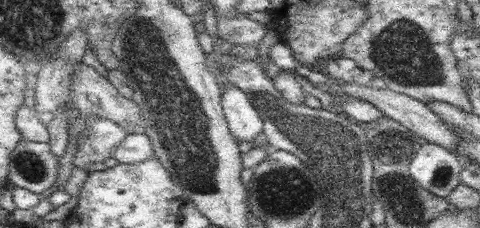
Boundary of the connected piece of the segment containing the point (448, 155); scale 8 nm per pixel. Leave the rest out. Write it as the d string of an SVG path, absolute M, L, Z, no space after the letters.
M426 141L411 159L409 170L423 188L445 198L459 186L463 163L457 153Z

